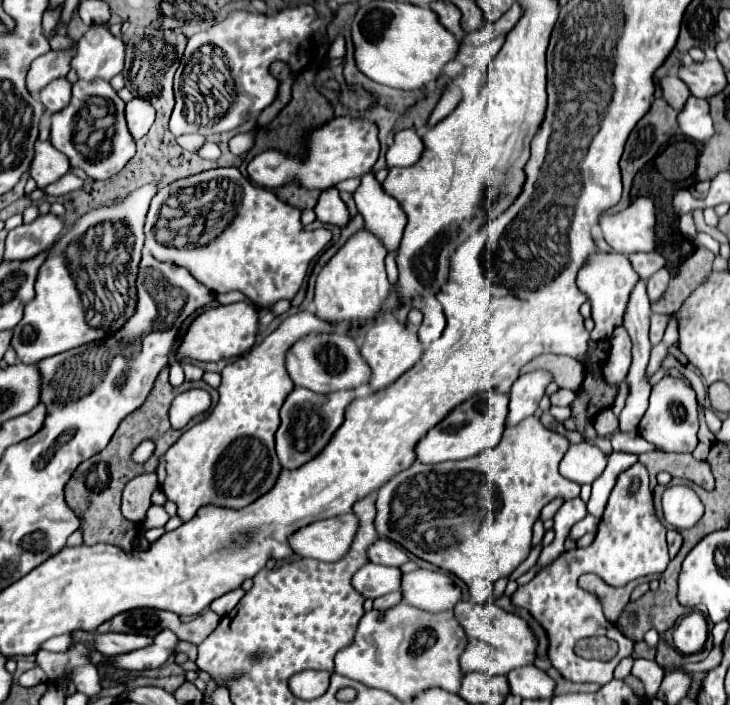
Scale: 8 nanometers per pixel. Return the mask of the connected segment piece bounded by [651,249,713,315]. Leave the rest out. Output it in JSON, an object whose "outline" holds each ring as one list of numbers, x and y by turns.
{"outline":[[697,249,695,253,691,253,687,261,679,267,679,273,671,277,663,297,651,303,651,313,673,315,681,307,681,303,687,299,691,289,697,283,705,281,711,269,713,269,713,253,703,253,703,249]]}

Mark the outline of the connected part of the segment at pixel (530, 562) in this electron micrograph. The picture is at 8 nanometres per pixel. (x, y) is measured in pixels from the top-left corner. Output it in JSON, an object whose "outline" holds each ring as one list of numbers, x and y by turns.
{"outline":[[542,543,537,545,537,547,533,547,529,557,515,569,515,571,509,576,509,580,517,580,521,575,526,573,533,565,537,563,537,559,541,553,543,548]]}

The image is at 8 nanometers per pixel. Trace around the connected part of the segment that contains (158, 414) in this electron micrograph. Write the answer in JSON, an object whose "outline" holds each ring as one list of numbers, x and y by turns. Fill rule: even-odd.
{"outline":[[161,369,161,373,157,375,157,381,149,393,149,397,145,399,145,405,137,411,133,411,131,415,127,415,119,429,115,431,113,439,109,441,109,445,101,451,101,453,95,453,93,457,89,457,87,461,83,461,75,473,71,475,69,483,65,485,65,501,67,505,73,509,73,513,79,517,81,521,81,531,83,531,83,543,85,545,93,545,93,543,111,543,123,551,133,551,133,539,137,537,137,533,141,531,141,525,137,523,131,523,129,519,125,519,121,515,121,491,123,487,127,485,127,481,131,481,133,477,137,475,143,475,143,473,153,473,157,469,157,463,159,463,159,457,165,455,165,451,179,439,179,435,186,430,171,429,169,425,169,419,167,419,167,411,169,411,169,405,171,401,187,391,187,389,202,388,212,394,212,405,204,414,194,418,194,421,190,421,186,426,186,430,193,425,199,423,203,419,207,418,211,411,215,408,219,400,218,391,203,381,195,381,195,383,189,383,185,381,181,387,173,387,169,381,167,381,167,369],[143,439,151,439,155,445,157,445,157,453,153,453,145,463,135,463,131,461,131,453,135,451,135,447,143,441]]}

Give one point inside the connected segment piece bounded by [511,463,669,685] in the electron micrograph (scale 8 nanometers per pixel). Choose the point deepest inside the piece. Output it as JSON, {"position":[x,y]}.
{"position":[630,543]}

